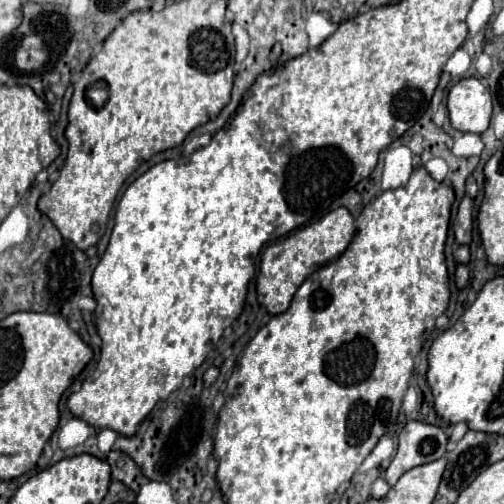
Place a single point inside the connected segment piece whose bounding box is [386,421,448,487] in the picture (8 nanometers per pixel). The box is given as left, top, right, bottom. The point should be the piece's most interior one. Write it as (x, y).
(418, 443)

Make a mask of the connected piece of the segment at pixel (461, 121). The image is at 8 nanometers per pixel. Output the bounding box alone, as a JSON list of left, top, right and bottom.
[448,79,492,135]

